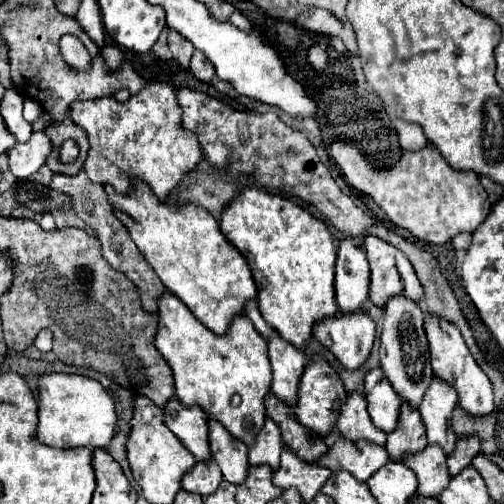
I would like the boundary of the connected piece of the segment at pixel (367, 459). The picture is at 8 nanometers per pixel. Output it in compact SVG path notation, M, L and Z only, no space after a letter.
M338 439L328 453L318 459L320 467L328 467L332 471L346 469L358 481L368 481L382 465L388 461L388 451L384 447L374 447L374 443L350 443L348 439Z

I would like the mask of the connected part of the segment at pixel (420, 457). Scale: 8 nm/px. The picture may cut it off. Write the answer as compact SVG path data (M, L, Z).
M426 445L426 451L418 451L418 455L410 455L406 465L418 477L418 495L438 497L442 489L448 487L450 473L446 467L446 453L438 445Z

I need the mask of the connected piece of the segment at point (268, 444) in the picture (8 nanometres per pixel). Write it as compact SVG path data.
M266 417L262 431L256 435L256 441L250 445L248 451L250 465L266 463L276 471L280 465L280 451L282 451L280 427L270 417Z

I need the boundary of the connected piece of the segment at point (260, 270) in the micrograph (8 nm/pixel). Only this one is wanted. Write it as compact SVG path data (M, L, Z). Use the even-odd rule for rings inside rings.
M248 185L224 207L220 229L250 265L258 287L256 301L266 323L304 349L314 323L338 311L334 303L336 247L326 223L286 197Z

